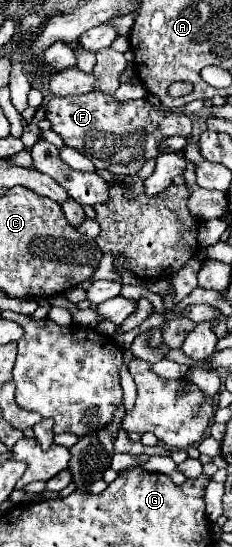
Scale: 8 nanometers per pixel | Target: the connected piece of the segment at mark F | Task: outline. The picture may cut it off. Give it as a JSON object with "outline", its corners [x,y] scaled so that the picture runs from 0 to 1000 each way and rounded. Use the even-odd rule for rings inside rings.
{"outline":[[[431,168],[224,176],[198,190],[198,216],[224,223],[224,238],[276,252],[284,267],[379,285],[422,311],[534,322],[586,322],[629,293],[681,289],[681,267],[707,252],[819,249],[828,241],[828,219],[784,205],[664,197],[621,179],[509,186]]]}

